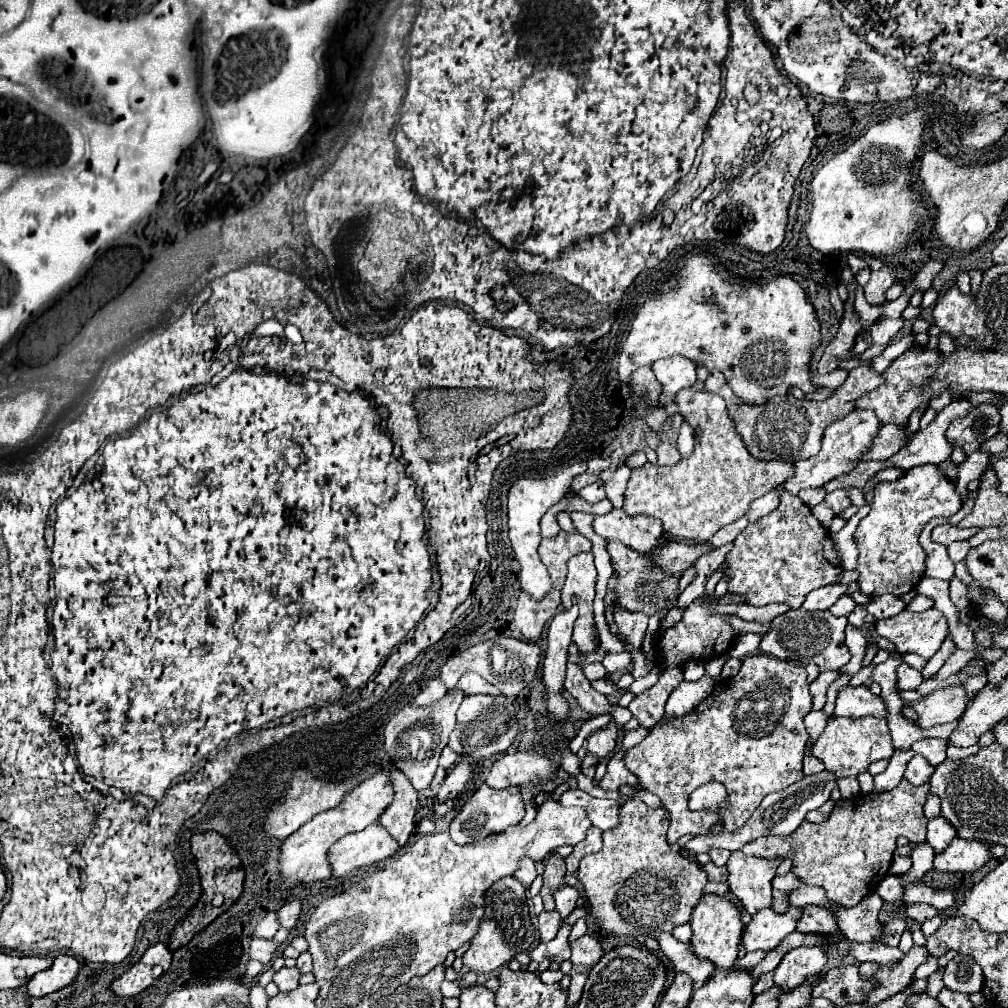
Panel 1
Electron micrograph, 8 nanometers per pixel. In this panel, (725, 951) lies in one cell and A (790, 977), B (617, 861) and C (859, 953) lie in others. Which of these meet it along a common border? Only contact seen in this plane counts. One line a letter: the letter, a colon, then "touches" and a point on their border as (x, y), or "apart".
A: apart
B: touches (694, 907)
C: apart

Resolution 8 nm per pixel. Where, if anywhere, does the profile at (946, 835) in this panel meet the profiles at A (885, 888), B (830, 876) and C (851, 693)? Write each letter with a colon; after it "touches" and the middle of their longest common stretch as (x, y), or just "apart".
A: apart
B: touches (926, 830)
C: apart

